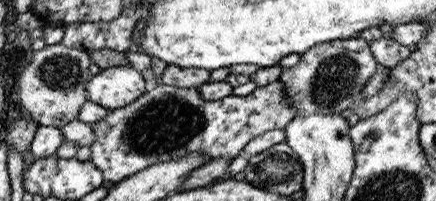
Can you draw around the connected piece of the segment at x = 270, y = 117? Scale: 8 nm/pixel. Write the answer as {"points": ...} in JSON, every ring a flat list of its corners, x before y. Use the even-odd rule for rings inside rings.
{"points":[[282,82,257,87,246,96,203,100,196,88,158,84,135,102,109,112,105,119,89,126,97,139,91,145,91,162,103,173,107,185,114,185,157,162,178,159,189,153,203,153,209,161,243,155,245,145,264,132,284,129,295,117]]}

